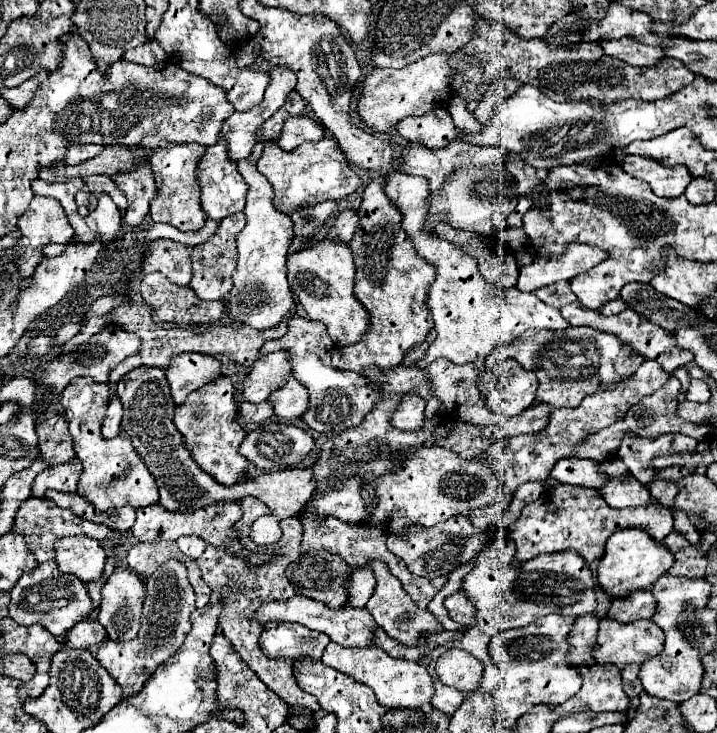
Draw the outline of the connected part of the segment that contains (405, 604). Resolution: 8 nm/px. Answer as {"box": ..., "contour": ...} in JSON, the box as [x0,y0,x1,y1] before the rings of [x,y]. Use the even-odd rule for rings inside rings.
{"box":[366,560,442,644],"contour":[[[368,560],[366,566],[374,572],[374,578],[376,578],[376,588],[374,588],[374,594],[372,598],[368,600],[366,608],[368,612],[374,616],[374,620],[386,630],[386,634],[390,634],[392,638],[396,638],[398,642],[404,642],[404,644],[416,644],[418,638],[422,634],[428,634],[428,632],[440,632],[442,630],[442,624],[436,620],[436,616],[428,610],[418,610],[418,606],[412,604],[412,598],[408,596],[408,592],[402,588],[402,582],[390,574],[390,570],[386,568],[384,562],[380,560]],[[410,614],[410,620],[406,620],[404,616]]]}

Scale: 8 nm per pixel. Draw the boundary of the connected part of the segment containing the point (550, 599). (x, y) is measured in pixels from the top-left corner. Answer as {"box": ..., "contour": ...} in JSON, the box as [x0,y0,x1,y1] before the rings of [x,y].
{"box":[428,538,596,714],"contour":[[[500,538],[496,540],[486,552],[482,552],[476,560],[474,570],[464,578],[464,592],[468,594],[468,600],[474,602],[476,606],[476,624],[470,626],[460,640],[452,640],[450,644],[436,646],[432,650],[432,664],[428,666],[428,672],[432,676],[434,684],[434,696],[430,704],[444,712],[444,714],[454,714],[456,708],[462,704],[468,694],[444,686],[434,670],[434,664],[440,654],[444,654],[448,648],[462,648],[476,656],[484,664],[484,676],[482,676],[482,692],[492,692],[494,686],[498,686],[498,668],[494,666],[490,654],[488,654],[488,642],[494,634],[510,630],[510,628],[520,628],[528,626],[540,616],[548,614],[560,614],[560,616],[582,616],[590,614],[596,610],[596,594],[594,594],[594,578],[592,572],[582,560],[580,554],[574,550],[564,550],[564,552],[554,552],[554,554],[542,554],[538,558],[532,558],[530,562],[524,562],[520,568],[512,564],[514,556],[514,542],[510,538]]]}

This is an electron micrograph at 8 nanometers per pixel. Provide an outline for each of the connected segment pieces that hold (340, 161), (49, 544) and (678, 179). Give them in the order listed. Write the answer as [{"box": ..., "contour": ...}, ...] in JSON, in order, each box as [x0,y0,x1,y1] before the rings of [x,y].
[{"box":[256,138,362,216],"contour":[[[324,138],[318,142],[304,142],[292,152],[284,152],[276,142],[268,142],[260,160],[256,162],[258,172],[262,172],[274,190],[274,206],[290,216],[298,208],[316,206],[326,200],[340,200],[352,194],[362,180],[358,174],[348,166],[344,154],[336,146],[332,138]]]},{"box":[12,498,126,562],"contour":[[[28,498],[26,502],[22,502],[22,506],[16,512],[16,520],[14,520],[12,530],[20,532],[26,538],[26,548],[30,548],[30,552],[34,554],[34,558],[38,562],[52,560],[54,558],[54,542],[64,536],[86,534],[90,538],[96,538],[102,544],[106,544],[106,542],[122,544],[126,540],[124,532],[114,532],[106,524],[96,524],[96,522],[88,522],[84,518],[78,518],[76,514],[70,514],[70,510],[62,510],[62,508],[54,506],[54,502],[48,502],[46,498]]]},{"box":[622,156,692,198],"contour":[[[624,156],[622,170],[638,180],[648,182],[652,192],[662,198],[682,196],[692,180],[688,170],[682,166],[664,168],[658,162],[652,162],[650,158],[642,158],[642,156]]]}]

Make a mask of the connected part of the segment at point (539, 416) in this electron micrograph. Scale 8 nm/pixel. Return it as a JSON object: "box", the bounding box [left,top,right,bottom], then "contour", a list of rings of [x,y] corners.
{"box":[504,402,552,436],"contour":[[[540,402],[530,406],[530,410],[524,410],[518,416],[512,416],[506,424],[504,424],[504,436],[518,436],[518,434],[534,434],[538,430],[544,430],[548,416],[550,416],[552,406]]]}

